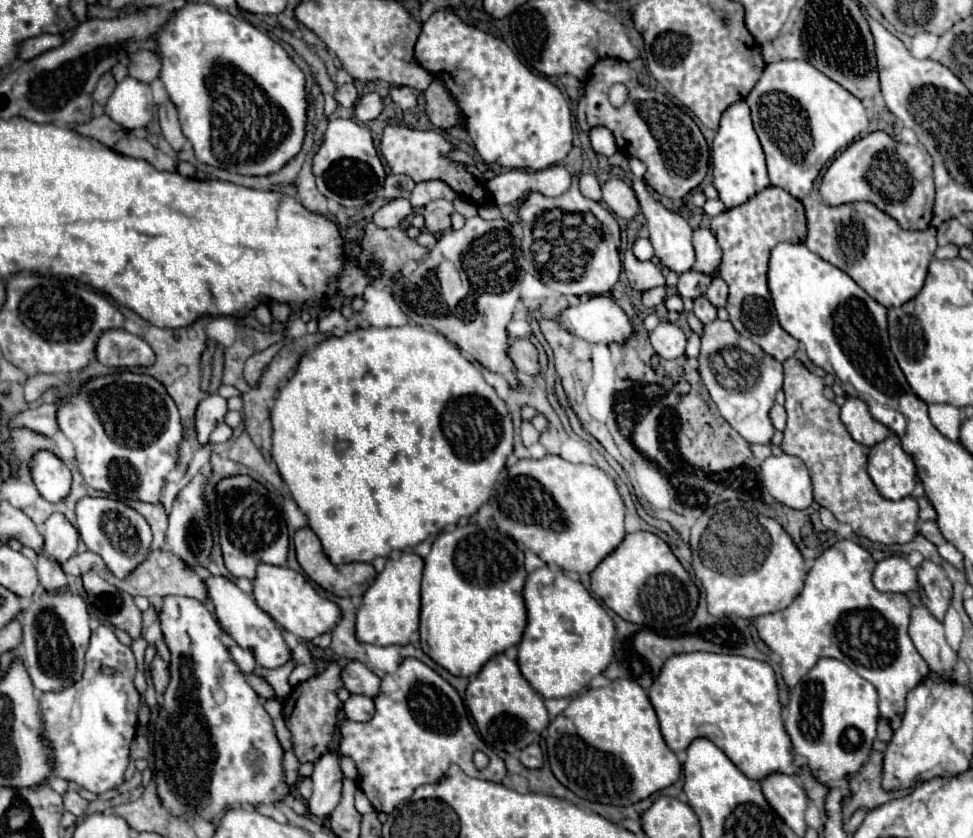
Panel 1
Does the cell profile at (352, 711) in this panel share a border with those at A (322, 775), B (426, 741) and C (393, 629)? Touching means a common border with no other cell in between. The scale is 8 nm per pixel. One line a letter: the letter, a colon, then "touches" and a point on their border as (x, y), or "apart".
A: apart
B: touches (369, 718)
C: apart

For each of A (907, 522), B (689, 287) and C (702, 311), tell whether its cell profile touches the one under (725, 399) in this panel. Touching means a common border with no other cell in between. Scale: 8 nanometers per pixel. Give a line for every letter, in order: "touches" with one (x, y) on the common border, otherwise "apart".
A: touches (783, 376)
B: apart
C: touches (711, 322)

